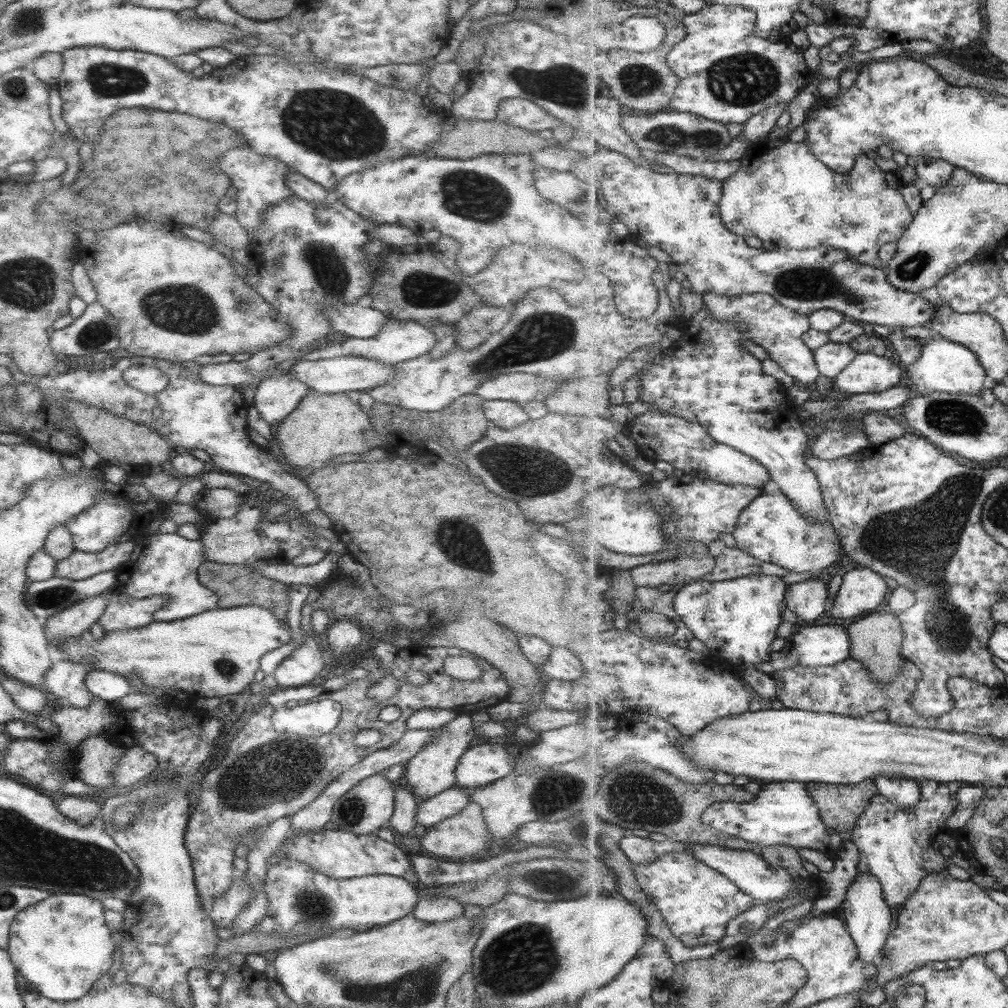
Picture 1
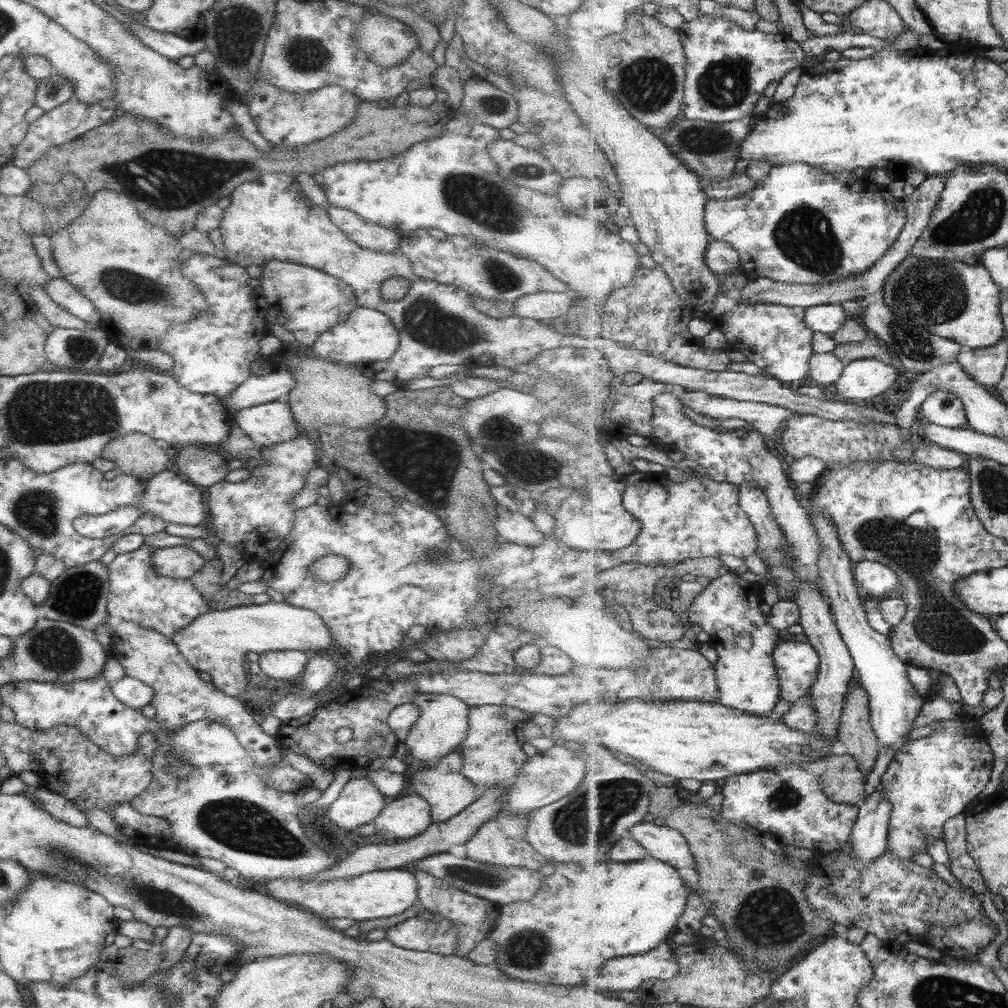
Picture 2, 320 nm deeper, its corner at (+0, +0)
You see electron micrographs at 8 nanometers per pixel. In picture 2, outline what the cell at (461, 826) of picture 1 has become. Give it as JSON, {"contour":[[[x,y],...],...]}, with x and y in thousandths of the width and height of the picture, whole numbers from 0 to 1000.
{"contour":[[[453,744],[438,750],[432,758],[424,759],[414,765],[408,772],[409,786],[417,790],[426,799],[427,812],[433,816],[443,814],[447,810],[455,808],[464,798],[471,794],[470,779],[456,768],[457,749]]]}

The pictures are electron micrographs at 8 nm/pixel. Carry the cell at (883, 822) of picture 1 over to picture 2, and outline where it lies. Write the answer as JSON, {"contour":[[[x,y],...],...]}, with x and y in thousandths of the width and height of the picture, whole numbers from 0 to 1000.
{"contour":[[[953,707],[942,715],[936,714],[936,721],[932,726],[926,725],[919,731],[900,735],[897,741],[889,746],[874,774],[877,789],[887,798],[883,813],[882,844],[886,844],[896,853],[907,854],[908,846],[919,844],[923,829],[937,833],[937,817],[955,807],[959,798],[977,784],[977,780],[983,774],[985,758],[985,743],[972,715],[958,708]]]}

